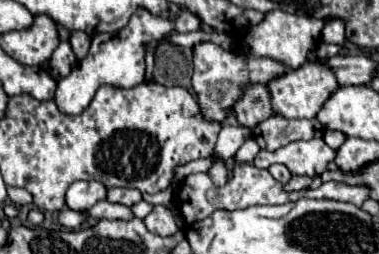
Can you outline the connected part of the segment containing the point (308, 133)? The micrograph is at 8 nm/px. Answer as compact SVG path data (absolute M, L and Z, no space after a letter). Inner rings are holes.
M275 116L261 122L253 130L253 138L263 150L279 150L295 140L311 140L321 132L317 118L313 120L291 120L285 116Z

